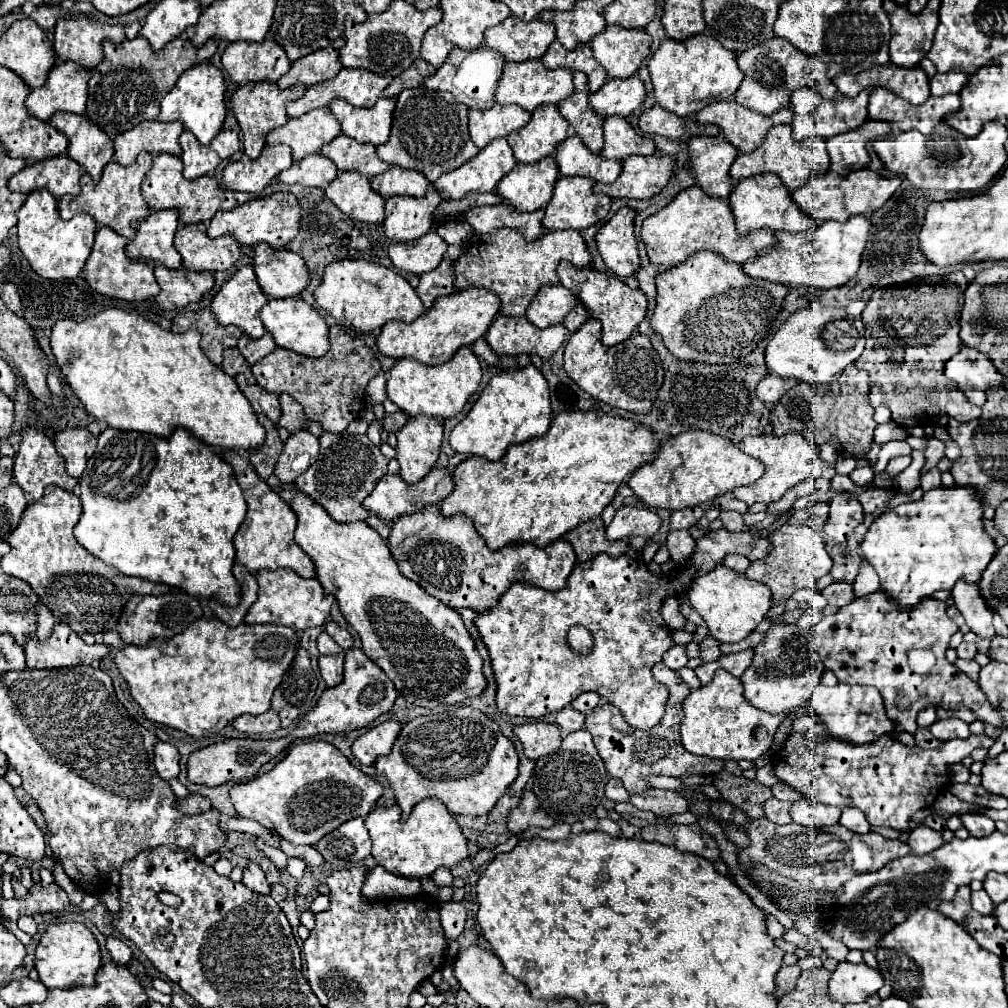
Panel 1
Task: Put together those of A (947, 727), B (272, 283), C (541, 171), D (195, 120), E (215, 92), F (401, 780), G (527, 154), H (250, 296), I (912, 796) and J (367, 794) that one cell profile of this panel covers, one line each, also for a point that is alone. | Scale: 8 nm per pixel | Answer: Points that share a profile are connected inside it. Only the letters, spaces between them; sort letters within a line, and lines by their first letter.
A
B
C
D E
F
G
H
I
J

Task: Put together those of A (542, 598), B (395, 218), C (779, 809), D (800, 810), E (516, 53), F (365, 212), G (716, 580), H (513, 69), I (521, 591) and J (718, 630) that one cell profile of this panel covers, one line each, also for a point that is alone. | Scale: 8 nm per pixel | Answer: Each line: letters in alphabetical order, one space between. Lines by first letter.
A I
B
C
D
E
F
G J
H

